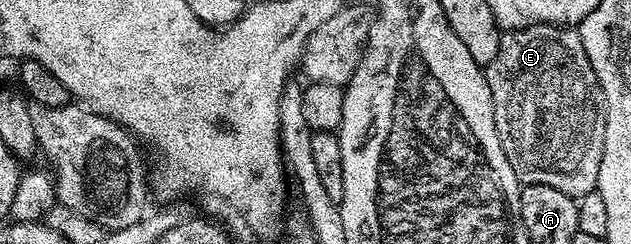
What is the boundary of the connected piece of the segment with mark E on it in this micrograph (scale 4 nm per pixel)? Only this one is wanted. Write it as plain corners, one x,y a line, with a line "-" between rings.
529,24
526,28
504,31
499,38
497,58
485,65
485,71
493,94
495,129
520,185
553,186
553,190
576,198
596,191
605,146
607,107
597,74
593,74
593,66
585,58
578,31
561,24

